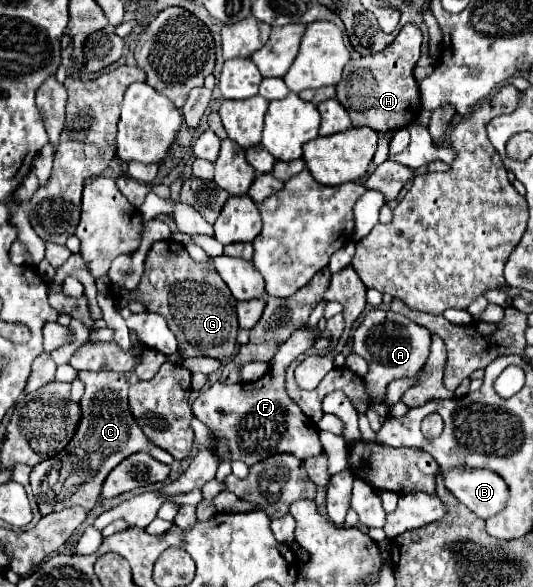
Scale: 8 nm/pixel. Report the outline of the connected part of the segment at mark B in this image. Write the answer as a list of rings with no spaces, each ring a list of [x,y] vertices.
[[[448,468],[442,470],[442,478],[446,490],[480,518],[498,514],[508,500],[508,486],[496,472]]]

